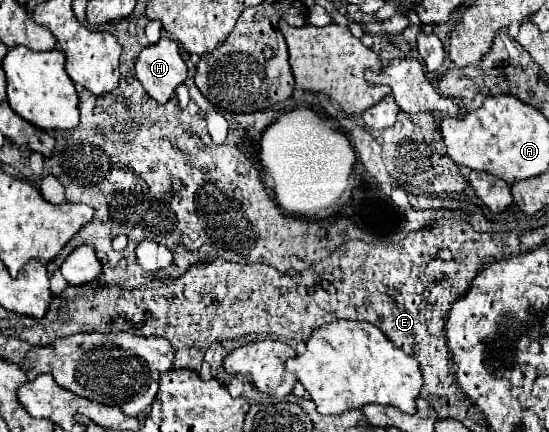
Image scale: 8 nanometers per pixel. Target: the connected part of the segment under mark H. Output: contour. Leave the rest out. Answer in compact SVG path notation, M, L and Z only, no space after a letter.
M162 36L156 44L146 46L136 58L136 78L158 104L166 104L186 76L186 64L172 38Z

